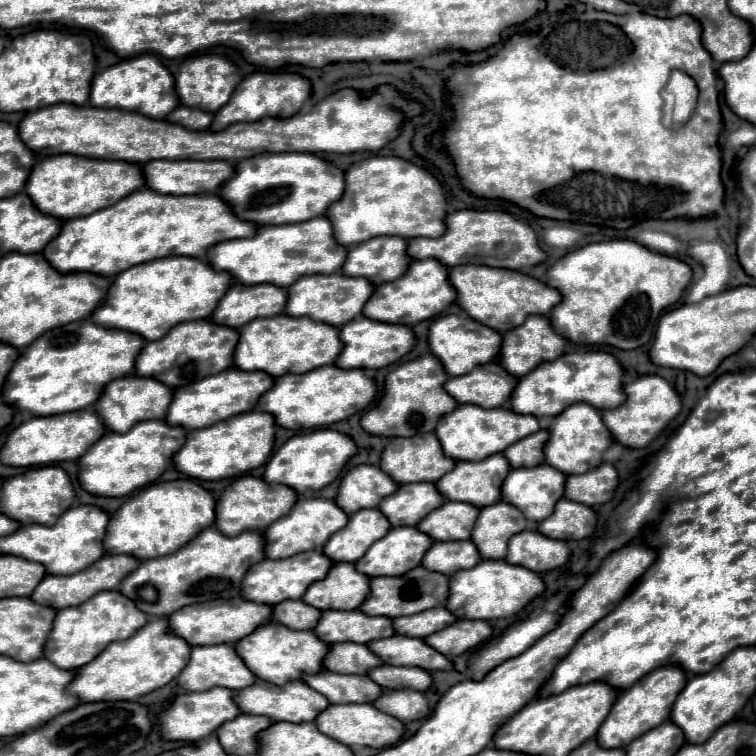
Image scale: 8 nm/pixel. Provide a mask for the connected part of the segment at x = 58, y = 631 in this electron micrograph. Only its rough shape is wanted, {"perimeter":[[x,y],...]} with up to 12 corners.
{"perimeter":[[117,590],[57,612],[45,658],[77,670],[147,616]]}

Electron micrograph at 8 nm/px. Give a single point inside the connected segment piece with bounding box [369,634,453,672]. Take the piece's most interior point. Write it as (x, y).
(398, 650)

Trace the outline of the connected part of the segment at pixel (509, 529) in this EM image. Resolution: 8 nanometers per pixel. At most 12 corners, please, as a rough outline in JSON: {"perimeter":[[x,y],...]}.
{"perimeter":[[499,502],[481,510],[471,540],[481,558],[505,558],[525,528],[523,512]]}

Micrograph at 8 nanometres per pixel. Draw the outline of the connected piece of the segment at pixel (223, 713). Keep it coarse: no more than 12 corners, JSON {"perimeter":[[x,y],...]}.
{"perimeter":[[229,688],[179,692],[163,738],[197,742],[241,714]]}

